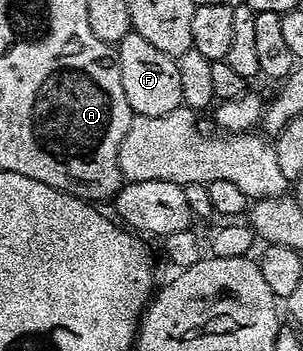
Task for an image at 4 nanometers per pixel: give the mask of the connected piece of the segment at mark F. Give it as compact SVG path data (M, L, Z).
M129 32L118 43L115 56L120 64L122 92L126 92L126 100L130 104L133 115L166 116L170 112L181 109L182 80L178 76L177 59L154 48L150 40L142 40L142 36L134 32Z

